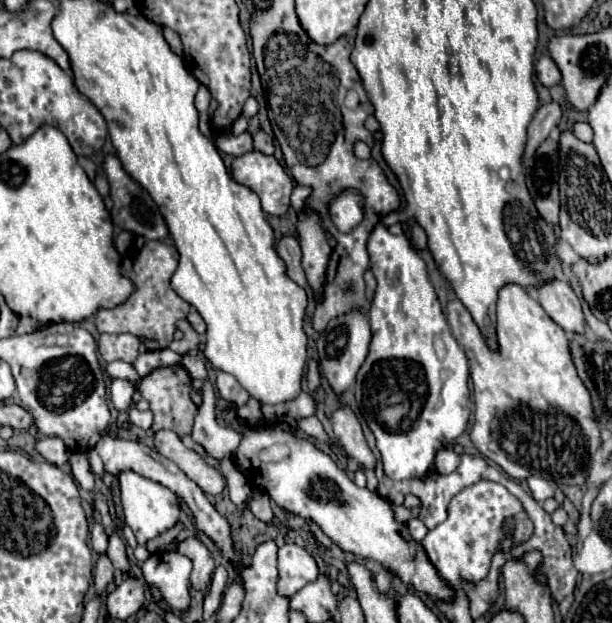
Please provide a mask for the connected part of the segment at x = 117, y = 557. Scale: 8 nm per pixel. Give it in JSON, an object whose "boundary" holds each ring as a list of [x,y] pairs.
{"boundary":[[[110,539],[106,555],[110,557],[110,561],[116,569],[130,573],[130,563],[128,563],[128,557],[126,557],[126,545],[124,545],[122,539]]]}

